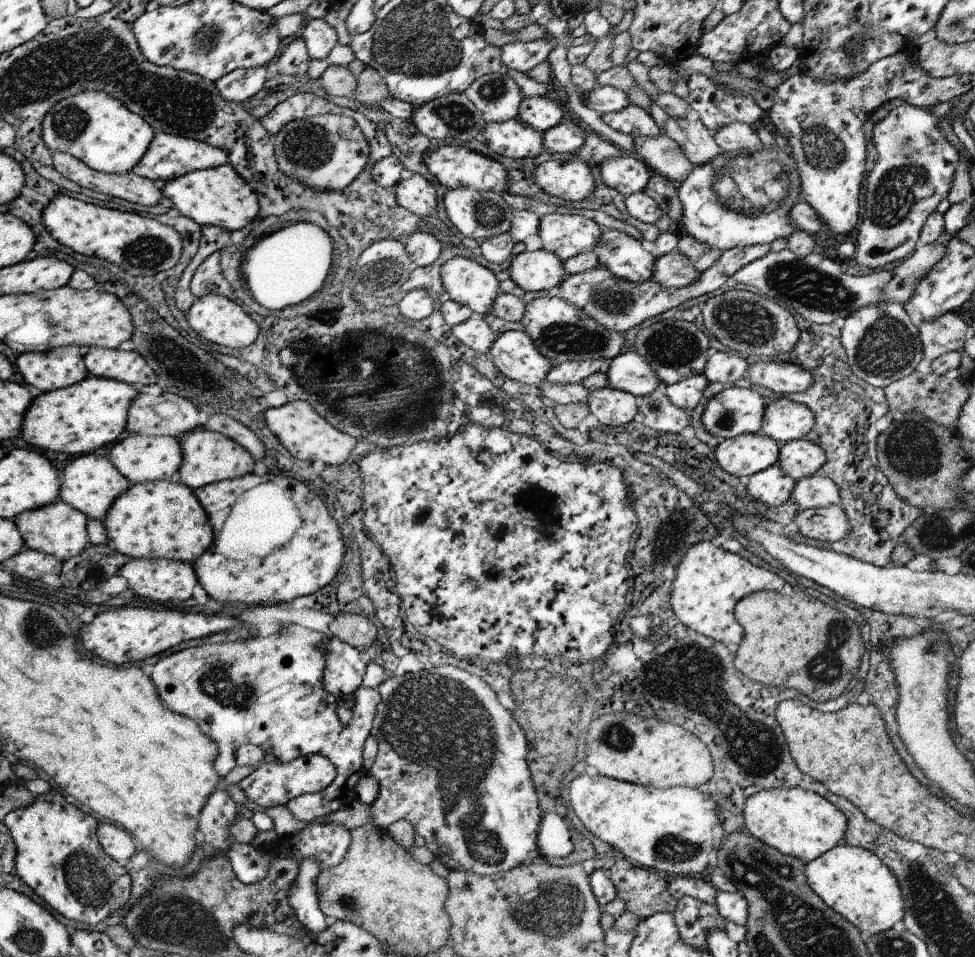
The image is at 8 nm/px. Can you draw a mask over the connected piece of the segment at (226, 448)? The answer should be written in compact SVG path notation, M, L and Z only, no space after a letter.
M196 428L188 434L180 436L180 444L183 450L184 463L178 470L175 479L180 483L188 485L188 488L196 490L207 487L210 484L227 479L242 478L244 474L252 473L255 458L244 449L238 441L223 433L212 432L212 430Z

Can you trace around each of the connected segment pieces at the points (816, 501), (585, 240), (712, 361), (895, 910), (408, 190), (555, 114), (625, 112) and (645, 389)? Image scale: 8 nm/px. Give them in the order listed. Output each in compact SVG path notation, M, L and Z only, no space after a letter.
M818 473L796 481L796 486L792 490L792 498L800 506L800 510L840 504L838 488L832 484L832 480L819 476Z
M555 213L540 219L539 236L546 251L566 262L578 254L594 253L602 229L584 216Z
M716 352L709 356L703 375L709 383L731 384L747 375L749 364L735 352Z
M841 843L805 866L810 888L828 905L852 922L858 930L873 937L900 925L905 902L896 875L871 850Z
M414 174L408 180L401 182L394 188L396 200L403 208L417 216L436 216L438 198L436 188L420 174Z
M546 96L525 97L519 107L518 119L529 127L545 132L569 116L565 107Z
M626 106L620 112L599 114L602 121L625 135L632 138L642 136L642 138L656 138L662 133L661 128L656 125L650 113L640 106Z
M624 350L612 359L610 368L605 373L609 387L632 394L636 398L650 395L650 392L661 388L660 380L652 366L636 352Z

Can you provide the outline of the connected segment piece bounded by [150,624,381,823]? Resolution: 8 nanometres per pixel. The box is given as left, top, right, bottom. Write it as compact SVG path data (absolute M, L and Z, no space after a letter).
M291 624L282 626L277 633L267 637L253 634L245 642L204 644L168 654L152 666L150 674L164 706L198 722L202 732L218 745L214 768L220 776L226 776L235 767L239 748L247 744L270 744L272 754L283 763L304 755L321 754L328 758L335 766L333 781L320 792L297 796L285 804L298 820L305 823L312 823L341 808L348 808L358 800L358 786L364 776L370 774L368 764L364 764L364 756L368 756L364 748L368 748L368 736L372 736L373 718L381 701L376 688L357 688L352 708L353 718L348 724L340 722L336 710L345 704L346 696L329 693L323 684L327 660L325 644L328 639L324 633Z

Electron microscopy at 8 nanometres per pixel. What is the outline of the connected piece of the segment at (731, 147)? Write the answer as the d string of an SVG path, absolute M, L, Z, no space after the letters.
M732 122L732 124L724 126L724 128L720 128L718 132L714 132L713 135L716 144L724 152L754 152L754 150L762 147L756 131L752 130L750 125L742 124L742 122Z

